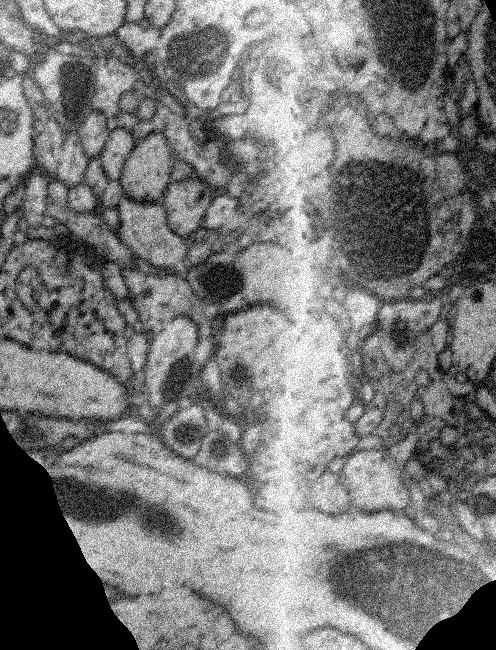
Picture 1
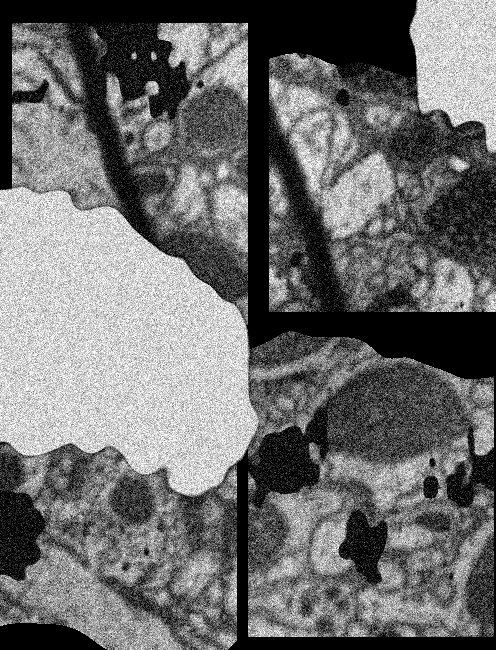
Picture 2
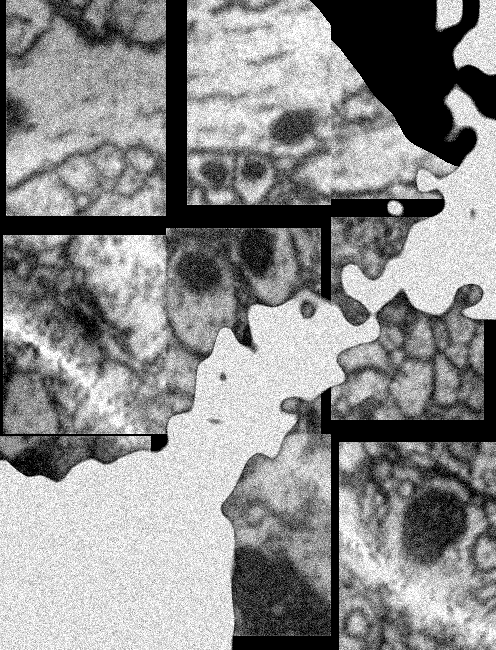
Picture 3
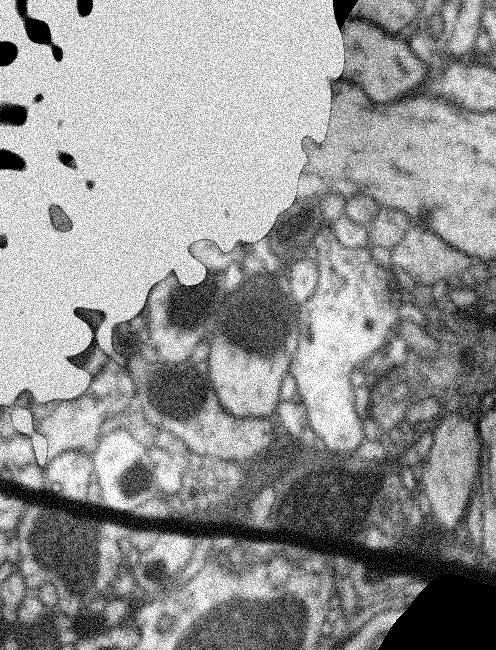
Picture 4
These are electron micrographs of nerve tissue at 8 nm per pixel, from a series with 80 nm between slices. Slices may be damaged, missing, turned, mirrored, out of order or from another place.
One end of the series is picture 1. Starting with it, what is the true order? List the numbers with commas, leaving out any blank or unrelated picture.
1, 3, 2, 4

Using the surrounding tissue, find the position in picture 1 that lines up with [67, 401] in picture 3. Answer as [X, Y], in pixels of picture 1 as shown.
[440, 325]

